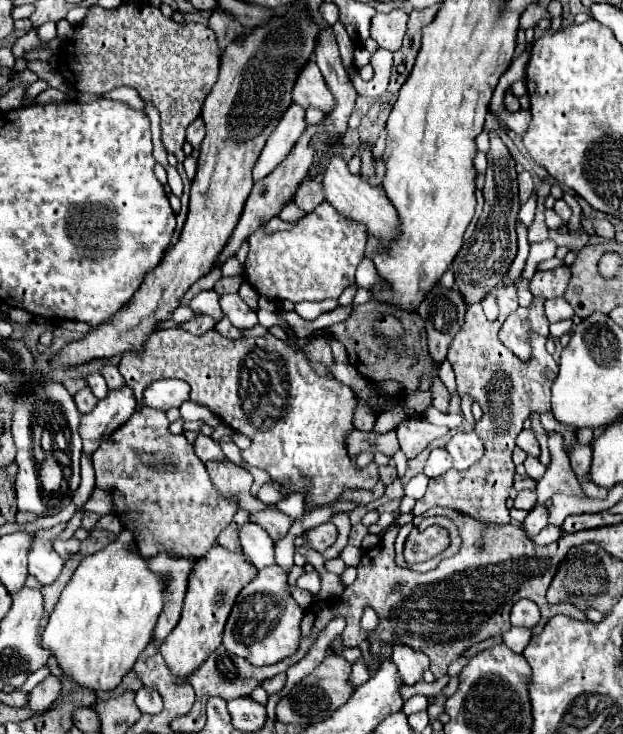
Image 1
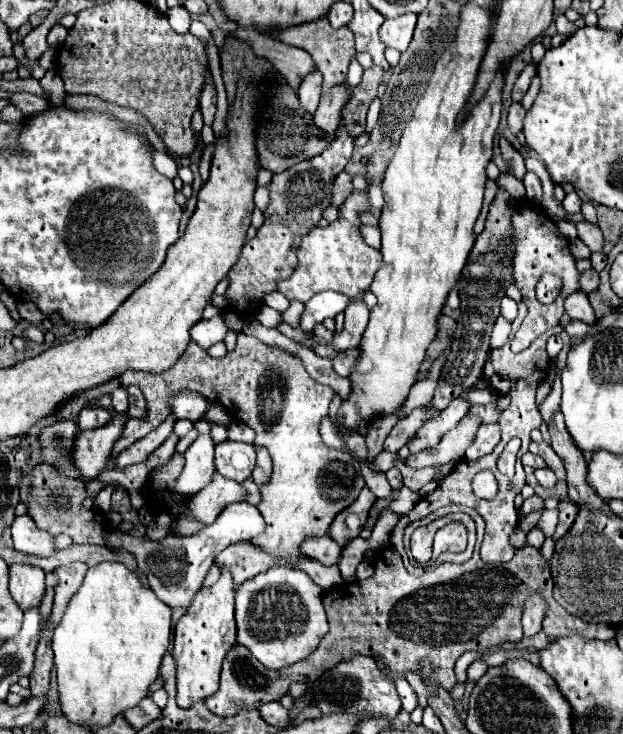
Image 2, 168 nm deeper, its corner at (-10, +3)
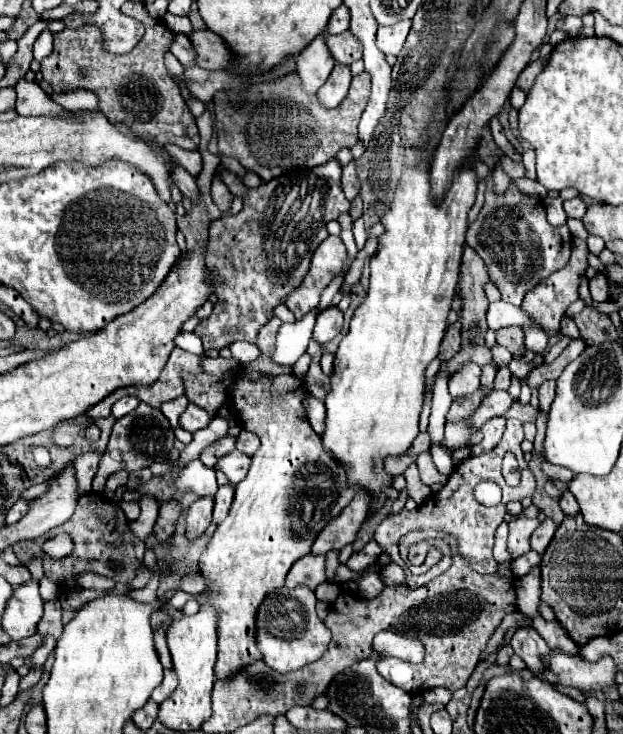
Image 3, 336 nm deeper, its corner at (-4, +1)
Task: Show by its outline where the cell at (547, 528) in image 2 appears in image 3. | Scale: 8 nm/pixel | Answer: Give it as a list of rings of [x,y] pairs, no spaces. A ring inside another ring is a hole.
[[[516,517],[510,521],[508,553],[510,553],[512,561],[530,551],[530,535],[538,525],[540,525],[538,519],[526,519],[526,517]]]

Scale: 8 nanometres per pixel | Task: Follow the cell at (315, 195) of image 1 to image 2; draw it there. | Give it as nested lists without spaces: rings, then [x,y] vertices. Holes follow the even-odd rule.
[[[344,171],[334,179],[334,185],[332,185],[332,205],[334,207],[340,207],[344,197],[352,191],[352,177],[346,175]]]

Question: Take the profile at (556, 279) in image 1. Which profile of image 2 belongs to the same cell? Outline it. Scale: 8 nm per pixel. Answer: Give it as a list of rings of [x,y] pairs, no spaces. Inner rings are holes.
[[[590,267],[580,275],[580,291],[590,293],[596,289],[596,285],[598,285],[598,273],[594,267]]]

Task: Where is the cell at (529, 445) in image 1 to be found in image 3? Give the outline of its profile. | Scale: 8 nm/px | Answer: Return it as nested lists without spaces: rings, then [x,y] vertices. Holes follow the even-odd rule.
[[[566,491],[566,495],[560,499],[560,509],[562,509],[562,513],[566,515],[566,517],[576,517],[580,511],[578,511],[578,503],[576,503],[576,499],[574,499],[574,495],[570,493],[570,491]]]

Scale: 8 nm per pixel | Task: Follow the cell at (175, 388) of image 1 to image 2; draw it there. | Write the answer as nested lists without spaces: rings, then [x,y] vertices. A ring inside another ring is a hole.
[[[180,389],[180,393],[176,391],[176,395],[170,401],[170,409],[174,417],[190,419],[194,423],[204,415],[208,405],[210,403],[204,397],[200,397],[200,393],[194,393],[190,389]]]

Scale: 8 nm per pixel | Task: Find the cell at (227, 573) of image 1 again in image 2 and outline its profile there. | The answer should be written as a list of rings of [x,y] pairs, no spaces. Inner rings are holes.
[[[222,569],[222,577],[212,585],[200,589],[192,601],[192,609],[176,623],[172,657],[176,661],[178,675],[178,705],[188,707],[200,699],[206,699],[218,689],[220,669],[224,655],[236,645],[236,621],[234,621],[234,579],[230,569]]]

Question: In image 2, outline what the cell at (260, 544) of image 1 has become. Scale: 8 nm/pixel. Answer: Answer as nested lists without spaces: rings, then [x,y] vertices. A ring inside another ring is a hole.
[[[232,503],[228,505],[218,519],[204,527],[202,533],[196,533],[196,537],[164,537],[160,541],[150,541],[150,539],[138,539],[138,537],[130,537],[122,531],[106,531],[104,533],[104,545],[106,547],[124,547],[130,553],[136,555],[138,559],[138,569],[146,575],[148,585],[152,587],[152,591],[162,597],[162,601],[170,607],[182,607],[188,609],[192,605],[194,595],[200,591],[210,565],[214,563],[214,557],[226,549],[232,543],[238,541],[248,541],[254,539],[258,535],[262,535],[266,529],[264,517],[260,515],[260,511],[250,505],[250,503]],[[168,561],[176,561],[178,563],[178,573],[172,575],[168,569]]]

